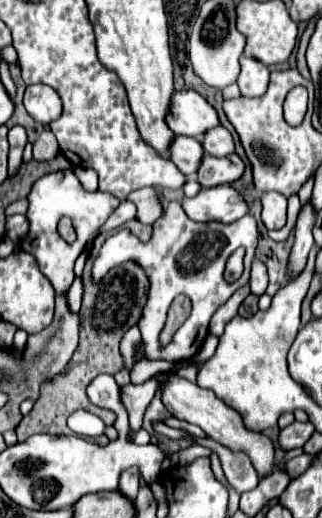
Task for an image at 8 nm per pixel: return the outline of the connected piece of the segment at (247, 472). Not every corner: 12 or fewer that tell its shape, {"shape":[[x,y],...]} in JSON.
{"shape":[[195,439],[221,459],[229,485],[241,495],[257,487],[245,453],[231,453],[211,439]]}

